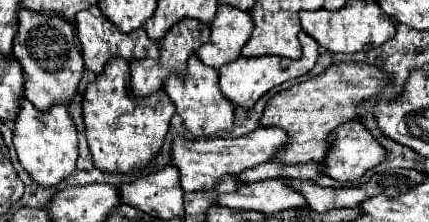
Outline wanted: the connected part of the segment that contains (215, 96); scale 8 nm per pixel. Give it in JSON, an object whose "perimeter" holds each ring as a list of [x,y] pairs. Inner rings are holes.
{"perimeter":[[[195,54],[189,56],[185,76],[169,74],[169,78],[165,78],[163,90],[173,100],[177,114],[183,118],[185,128],[193,136],[211,138],[211,136],[217,136],[221,132],[229,132],[233,128],[233,104],[223,96],[223,92],[219,88],[217,70],[211,66],[205,66],[201,60],[195,58]]]}

